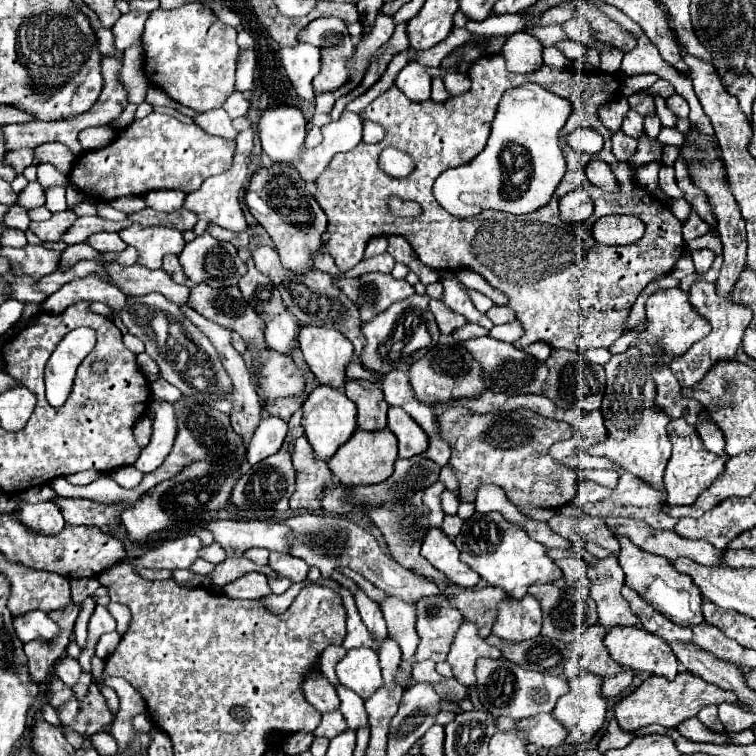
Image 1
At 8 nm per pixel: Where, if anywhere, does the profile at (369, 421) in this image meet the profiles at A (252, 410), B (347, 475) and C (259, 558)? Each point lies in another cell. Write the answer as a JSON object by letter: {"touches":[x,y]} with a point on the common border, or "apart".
{"A":"apart","B":{"touches":[371,430]},"C":"apart"}

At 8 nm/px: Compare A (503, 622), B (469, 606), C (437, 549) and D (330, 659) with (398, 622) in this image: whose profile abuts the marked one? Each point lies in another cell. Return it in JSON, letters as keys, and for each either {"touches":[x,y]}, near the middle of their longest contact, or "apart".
{"A":"apart","B":"apart","C":"apart","D":"apart"}

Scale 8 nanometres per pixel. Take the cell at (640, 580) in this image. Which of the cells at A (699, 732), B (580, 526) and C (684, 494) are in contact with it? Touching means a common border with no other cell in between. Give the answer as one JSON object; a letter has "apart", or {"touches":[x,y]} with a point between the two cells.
{"A":"apart","B":{"touches":[615,538]},"C":"apart"}

